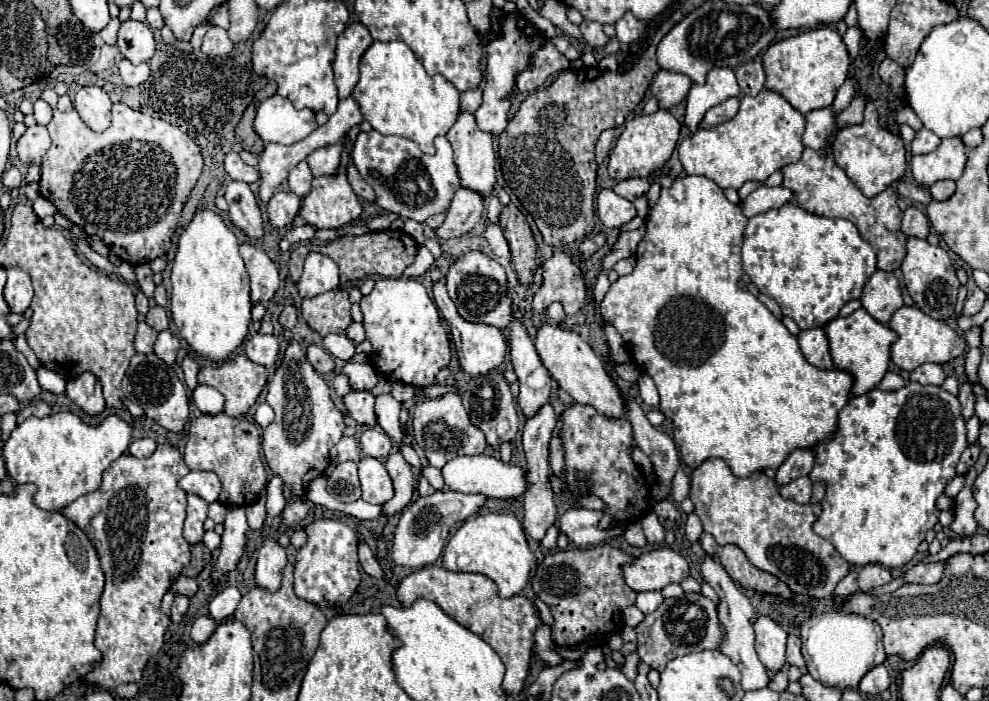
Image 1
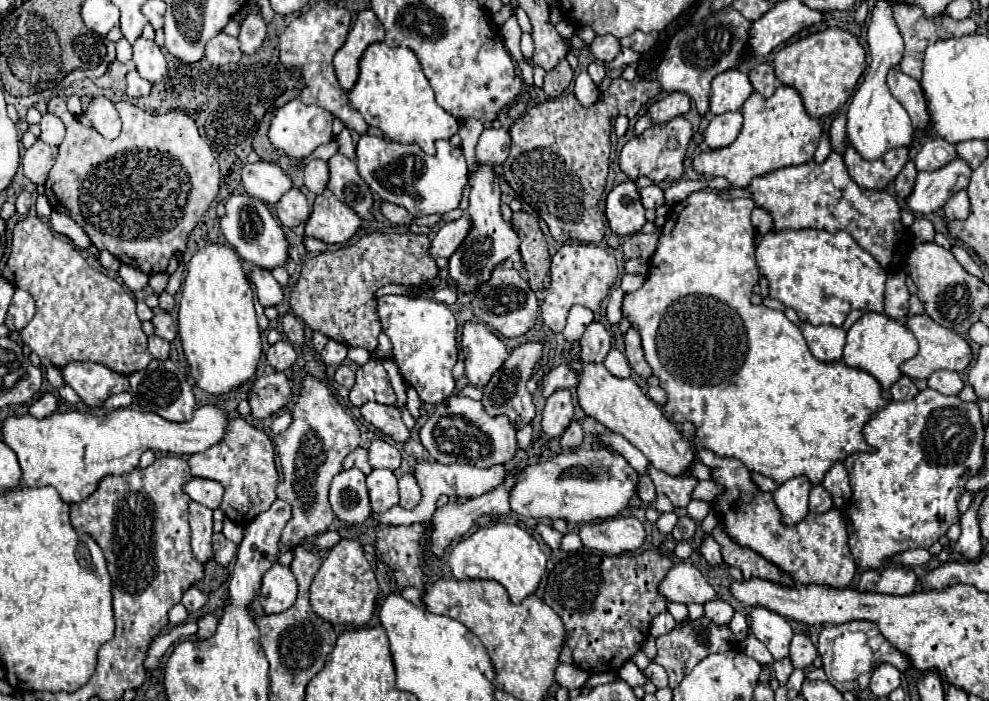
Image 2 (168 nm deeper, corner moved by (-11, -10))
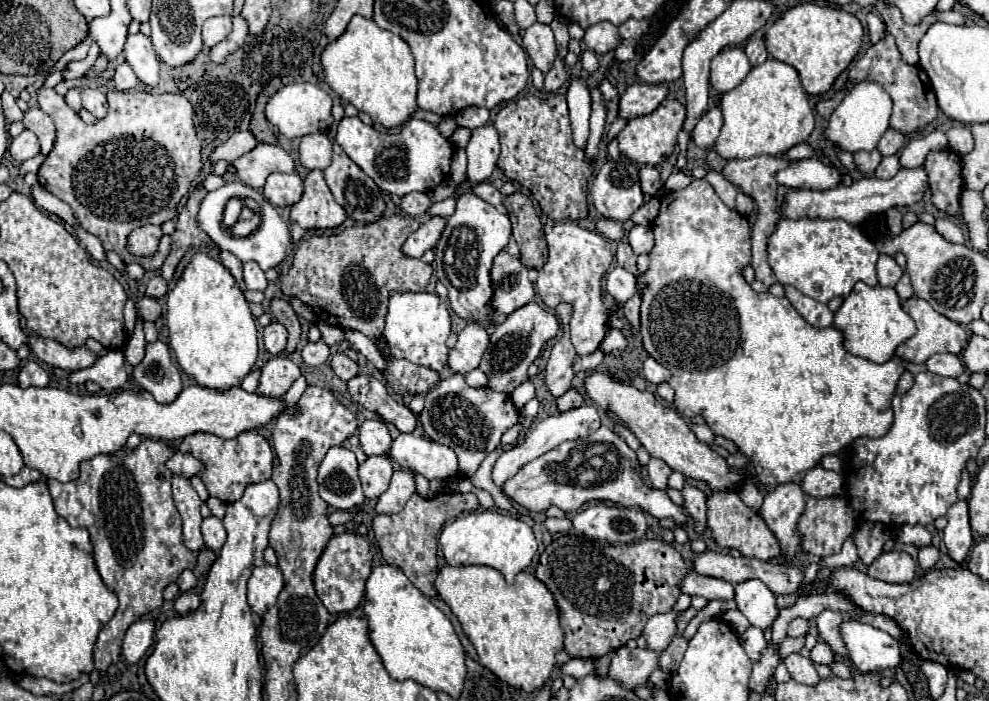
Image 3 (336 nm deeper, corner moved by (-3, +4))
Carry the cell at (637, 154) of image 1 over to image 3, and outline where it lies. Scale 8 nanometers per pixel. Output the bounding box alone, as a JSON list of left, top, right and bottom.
[616,98,686,166]

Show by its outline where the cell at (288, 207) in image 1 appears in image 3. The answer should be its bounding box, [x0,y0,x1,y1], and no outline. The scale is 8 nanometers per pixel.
[264,172,302,208]

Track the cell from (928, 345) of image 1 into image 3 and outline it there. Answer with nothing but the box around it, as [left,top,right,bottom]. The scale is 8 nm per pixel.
[896,298,968,364]

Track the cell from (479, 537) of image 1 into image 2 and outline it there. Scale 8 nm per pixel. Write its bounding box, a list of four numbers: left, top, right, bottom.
[448,524,546,604]

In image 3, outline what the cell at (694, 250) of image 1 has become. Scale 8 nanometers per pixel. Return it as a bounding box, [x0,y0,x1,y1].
[638,180,904,488]

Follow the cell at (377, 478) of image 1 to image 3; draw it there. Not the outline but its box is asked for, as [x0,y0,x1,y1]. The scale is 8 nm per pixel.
[358,456,392,500]

